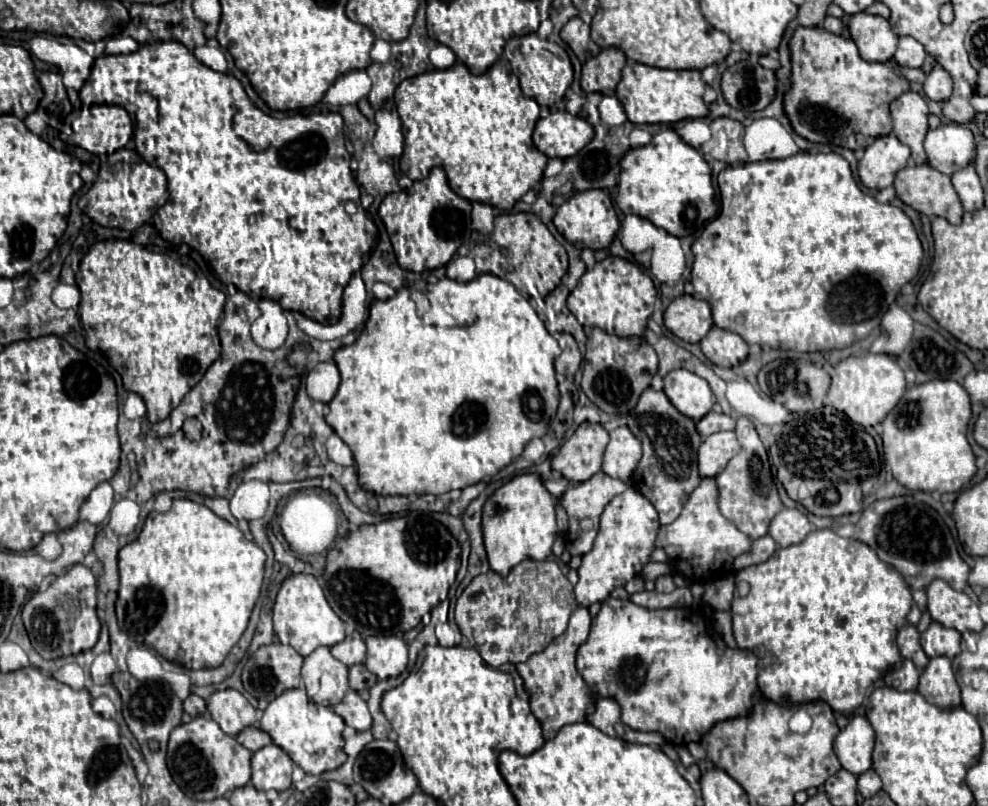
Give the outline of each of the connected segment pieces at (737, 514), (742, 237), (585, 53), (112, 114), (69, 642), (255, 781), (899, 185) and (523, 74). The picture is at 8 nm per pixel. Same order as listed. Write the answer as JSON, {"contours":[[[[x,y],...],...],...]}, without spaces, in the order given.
{"contours":[[[[739,418],[735,434],[737,434],[739,442],[743,444],[743,448],[735,458],[731,458],[727,468],[715,476],[717,494],[719,494],[719,510],[741,532],[749,534],[751,540],[757,540],[767,534],[769,522],[783,508],[783,502],[779,500],[777,488],[773,484],[767,450],[763,446],[763,442],[759,440],[759,434],[757,434],[753,422],[749,418]]],[[[800,149],[799,154],[781,158],[781,160],[747,162],[739,166],[729,166],[719,174],[717,184],[721,192],[721,214],[707,224],[703,234],[691,246],[695,254],[695,262],[691,270],[691,284],[695,286],[693,296],[711,304],[713,320],[719,328],[739,334],[747,344],[771,346],[779,350],[797,350],[797,352],[839,350],[839,348],[851,346],[853,342],[867,338],[871,330],[881,324],[883,314],[895,302],[901,286],[907,284],[911,278],[915,278],[915,274],[919,272],[919,266],[923,260],[923,248],[911,218],[901,208],[895,208],[891,204],[881,204],[869,194],[861,192],[851,174],[849,162],[835,152],[819,154],[819,152],[805,152]]],[[[571,18],[563,30],[561,30],[561,38],[563,42],[575,52],[575,56],[585,62],[587,58],[595,58],[595,54],[601,52],[601,48],[589,38],[589,26],[579,18]]],[[[82,106],[73,110],[63,120],[59,138],[67,145],[85,148],[91,154],[113,154],[115,150],[125,148],[133,136],[133,122],[125,108],[121,106]]],[[[75,564],[43,592],[35,592],[23,606],[23,622],[33,648],[45,658],[61,658],[91,650],[99,638],[101,622],[97,618],[97,578],[83,566]]],[[[269,744],[251,758],[251,784],[257,790],[287,790],[291,788],[293,760],[277,746]]],[[[929,164],[921,166],[905,166],[903,170],[897,172],[895,176],[895,190],[897,198],[909,204],[913,210],[925,214],[925,216],[943,216],[951,224],[959,224],[963,218],[963,206],[959,202],[959,196],[951,184],[951,178],[941,174],[939,170],[931,168]]],[[[537,34],[511,38],[505,44],[505,58],[509,60],[513,74],[521,82],[523,96],[533,98],[541,106],[549,106],[549,108],[557,106],[563,100],[565,90],[573,82],[573,66],[571,66],[567,52],[559,44],[553,44],[549,40],[541,40]]]]}

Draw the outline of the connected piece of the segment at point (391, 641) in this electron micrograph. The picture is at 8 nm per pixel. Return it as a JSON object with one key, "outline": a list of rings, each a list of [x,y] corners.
{"outline":[[[369,636],[365,666],[379,678],[395,678],[407,668],[407,644],[399,636]]]}

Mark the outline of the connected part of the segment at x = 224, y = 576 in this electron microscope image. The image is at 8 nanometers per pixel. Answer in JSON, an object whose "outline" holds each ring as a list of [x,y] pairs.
{"outline":[[[175,498],[167,512],[149,512],[139,538],[119,552],[121,586],[115,604],[119,628],[131,640],[157,650],[163,658],[187,670],[221,666],[247,628],[251,610],[261,594],[265,560],[265,552],[247,540],[237,526],[219,518],[203,504]]]}

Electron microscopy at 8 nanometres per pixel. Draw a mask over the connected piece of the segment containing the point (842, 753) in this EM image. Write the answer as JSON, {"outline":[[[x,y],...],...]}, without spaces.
{"outline":[[[855,714],[835,738],[835,754],[845,770],[859,776],[871,768],[875,732],[865,716]]]}

